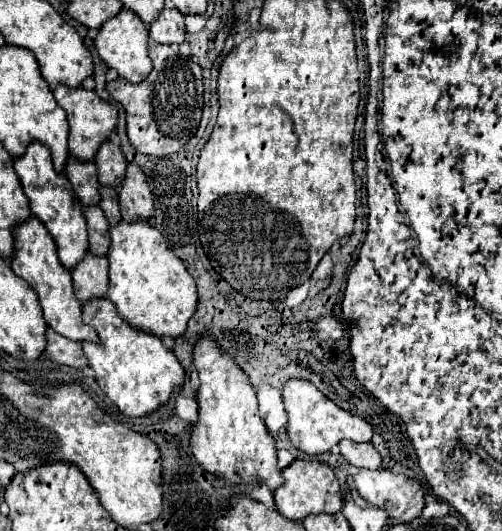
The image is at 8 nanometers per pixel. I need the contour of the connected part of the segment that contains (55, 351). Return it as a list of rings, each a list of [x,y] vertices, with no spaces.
[[[47,329],[45,333],[47,345],[45,345],[45,355],[61,365],[71,365],[71,367],[85,367],[87,359],[83,357],[81,343],[77,341],[67,341],[65,337],[59,337],[53,329]]]

